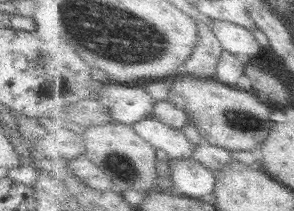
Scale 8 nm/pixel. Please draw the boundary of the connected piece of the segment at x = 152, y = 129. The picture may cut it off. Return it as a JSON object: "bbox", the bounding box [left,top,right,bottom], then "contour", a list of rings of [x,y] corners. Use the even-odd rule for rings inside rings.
{"bbox":[133,117,198,159],"contour":[[[155,117],[138,121],[133,126],[139,135],[148,139],[157,149],[166,151],[170,159],[193,158],[198,146],[181,129]]]}

